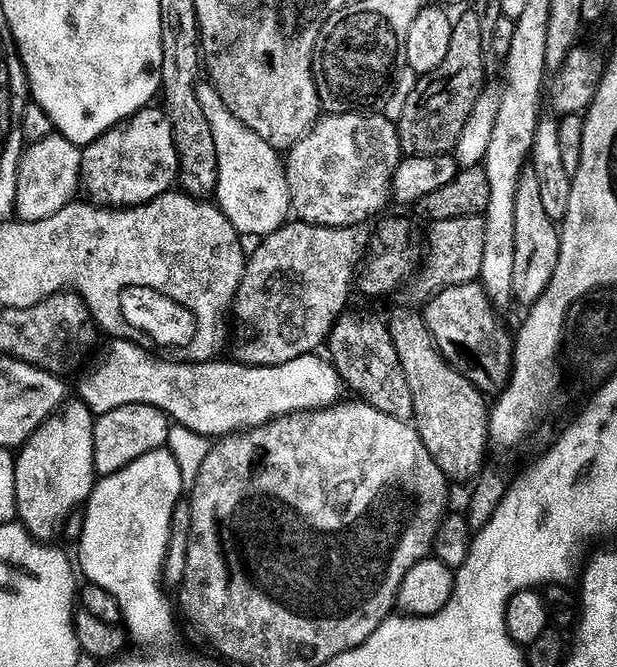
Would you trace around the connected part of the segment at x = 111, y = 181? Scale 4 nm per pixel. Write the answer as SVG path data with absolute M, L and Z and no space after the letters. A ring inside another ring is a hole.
M149 106L141 110L141 112L135 112L135 114L131 116L129 120L124 120L120 124L115 124L110 131L102 133L98 139L83 149L83 156L81 158L80 182L82 185L83 195L88 195L85 197L87 197L91 203L109 210L123 210L125 208L136 208L139 206L139 204L149 204L149 202L154 198L165 196L165 194L168 192L173 191L179 174L180 159L178 158L178 150L176 149L176 143L174 142L174 130L172 129L170 118L168 117L167 112L164 111L163 107Z

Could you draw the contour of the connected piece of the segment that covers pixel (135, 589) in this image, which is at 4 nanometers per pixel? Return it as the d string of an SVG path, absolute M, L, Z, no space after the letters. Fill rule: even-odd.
M161 450L146 453L120 472L97 479L86 505L78 568L118 602L131 643L160 644L170 639L176 628L164 583L164 563L174 523L172 515L185 492L178 462L174 462L171 452Z

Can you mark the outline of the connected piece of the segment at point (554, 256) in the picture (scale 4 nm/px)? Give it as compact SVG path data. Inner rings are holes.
M525 170L518 182L517 198L514 201L514 278L513 297L525 306L538 303L546 294L547 287L556 276L560 257L560 228L546 214L541 201L541 187L532 170Z

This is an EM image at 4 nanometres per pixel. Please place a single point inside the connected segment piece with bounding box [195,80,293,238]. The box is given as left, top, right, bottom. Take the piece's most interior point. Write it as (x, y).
(253, 193)

